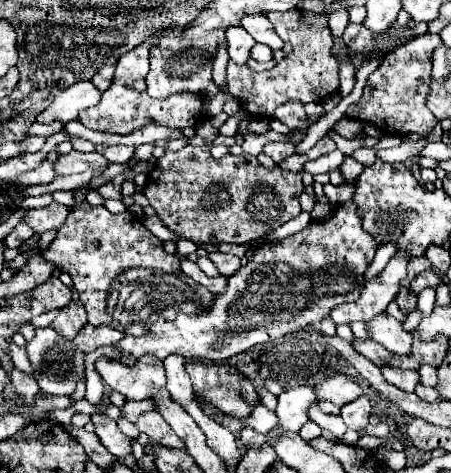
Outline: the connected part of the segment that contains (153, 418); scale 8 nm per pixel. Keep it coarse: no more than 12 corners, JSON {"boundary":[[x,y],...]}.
{"boundary":[[158,410],[140,414],[136,428],[152,442],[182,448]]}

